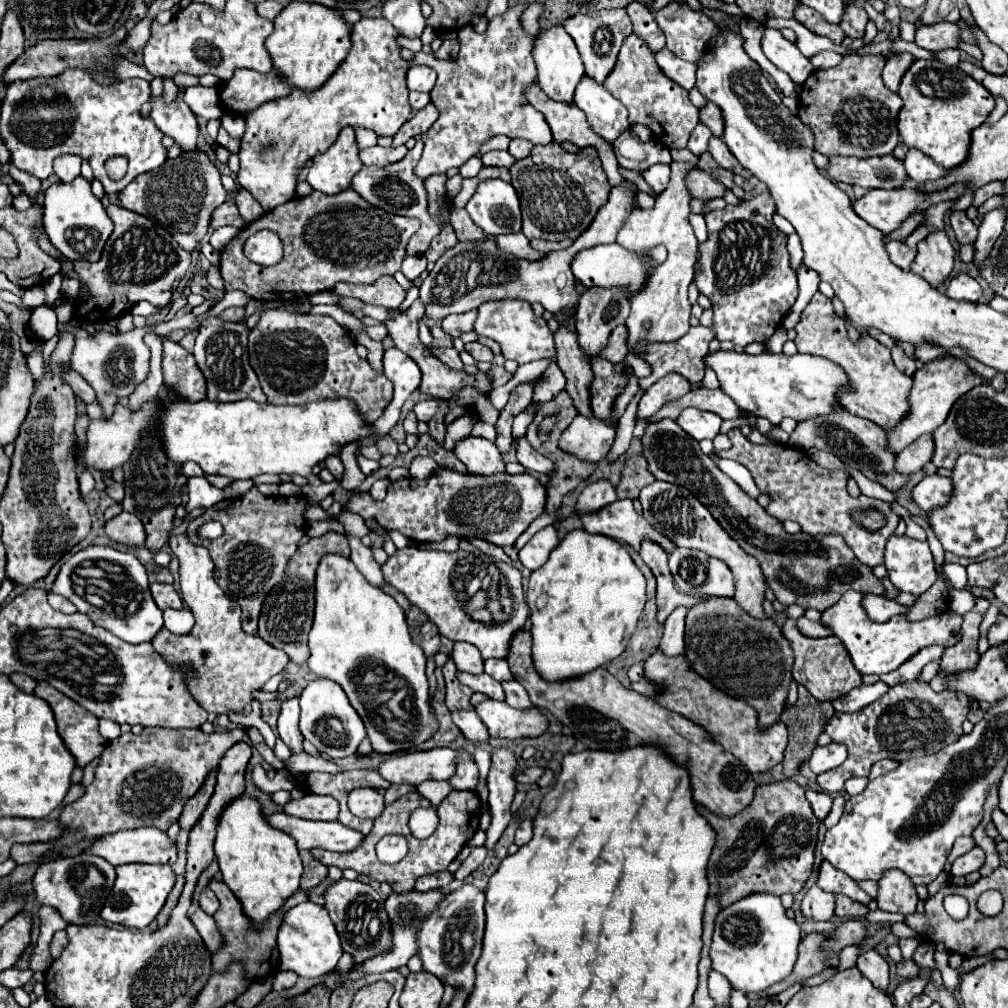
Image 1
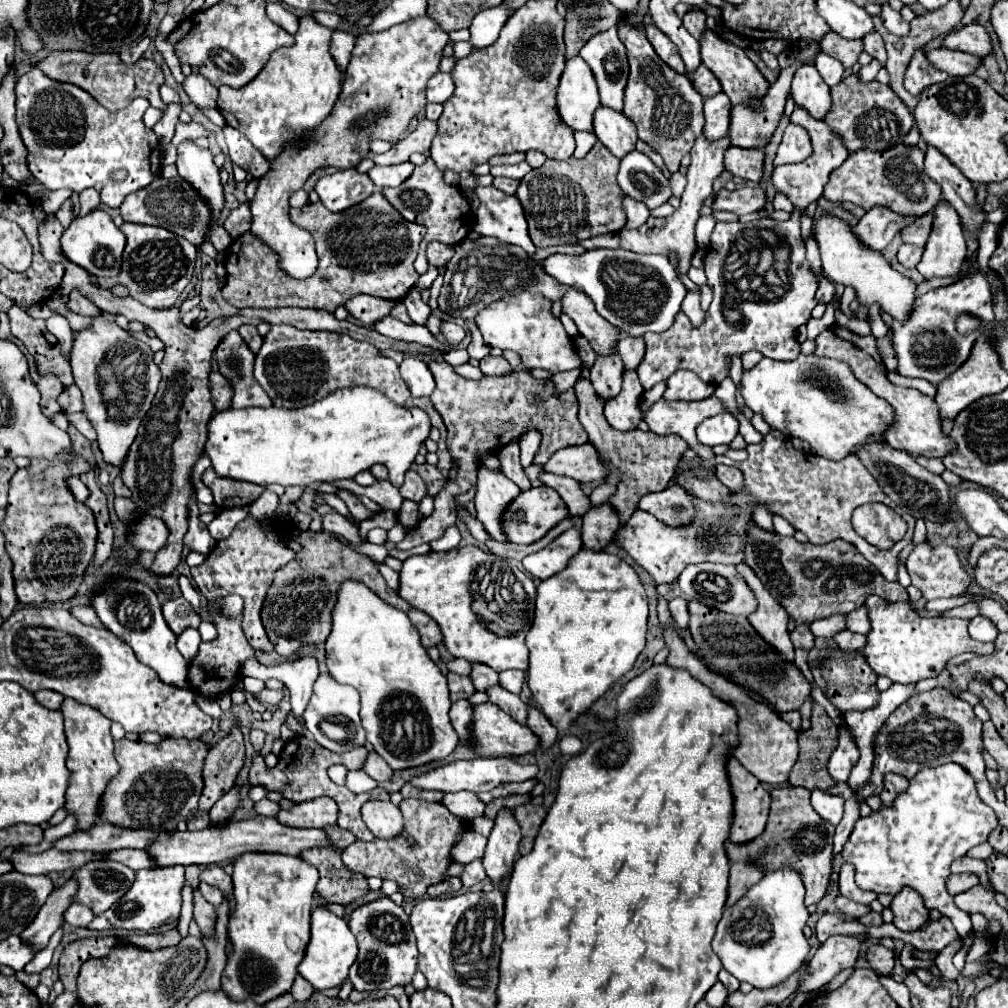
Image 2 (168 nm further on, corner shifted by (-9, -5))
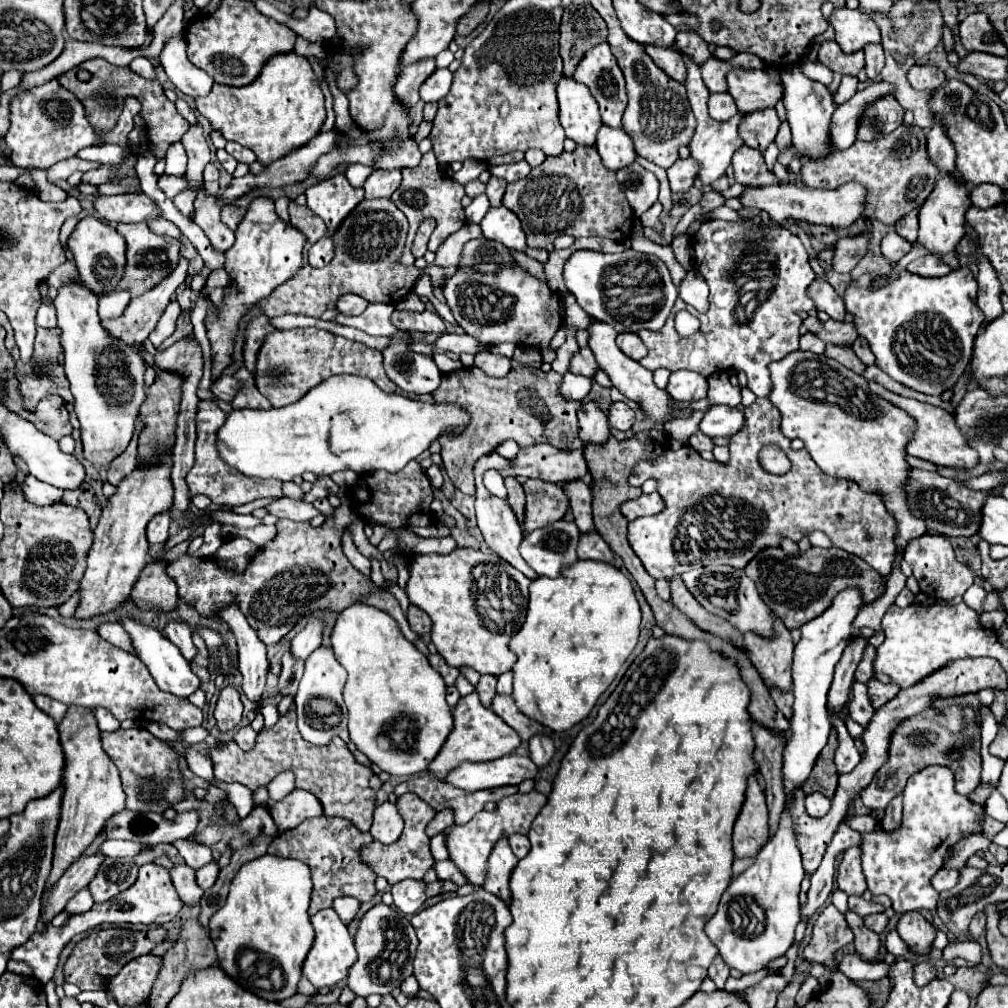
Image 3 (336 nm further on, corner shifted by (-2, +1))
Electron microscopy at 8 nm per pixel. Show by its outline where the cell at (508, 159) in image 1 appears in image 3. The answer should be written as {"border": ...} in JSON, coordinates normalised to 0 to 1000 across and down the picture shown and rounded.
{"border":[[[514,161],[514,163],[500,163],[500,165],[486,165],[486,173],[500,177],[502,181],[512,181],[516,177],[522,177],[526,173],[526,163],[524,161]]]}

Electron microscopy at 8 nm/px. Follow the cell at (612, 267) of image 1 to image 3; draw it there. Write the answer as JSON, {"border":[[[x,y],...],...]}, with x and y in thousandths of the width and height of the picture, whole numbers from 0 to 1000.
{"border":[[[627,246],[613,252],[573,248],[560,264],[560,278],[573,302],[591,317],[609,323],[613,329],[657,325],[657,258]]]}

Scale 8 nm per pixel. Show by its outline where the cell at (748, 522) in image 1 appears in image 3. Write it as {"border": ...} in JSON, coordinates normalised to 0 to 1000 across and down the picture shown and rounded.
{"border":[[[808,542],[790,554],[782,552],[776,544],[760,544],[738,563],[738,567],[750,577],[756,595],[782,625],[794,623],[796,619],[813,611],[825,599],[827,591],[841,581],[855,581],[859,597],[867,597],[879,585],[875,571],[863,563],[863,560],[833,544],[817,546]]]}

